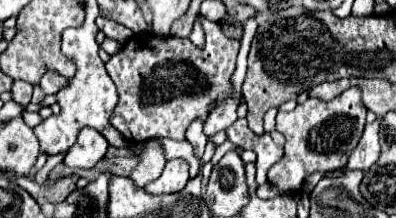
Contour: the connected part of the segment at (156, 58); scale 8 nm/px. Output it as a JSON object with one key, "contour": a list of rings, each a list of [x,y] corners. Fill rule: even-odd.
{"contour":[[[197,16],[205,30],[205,46],[197,48],[189,38],[171,38],[171,36],[155,36],[149,32],[131,36],[121,50],[111,56],[111,60],[105,64],[111,80],[117,86],[119,92],[119,104],[115,106],[111,126],[115,126],[123,138],[129,142],[147,142],[151,138],[173,138],[173,140],[185,140],[185,130],[193,120],[207,120],[211,114],[211,108],[219,104],[219,100],[227,100],[233,92],[231,76],[235,72],[235,60],[239,52],[239,40],[227,40],[223,36],[223,28],[219,28],[219,22],[211,22],[205,16]]]}

